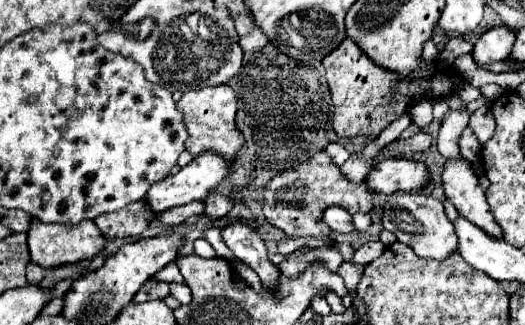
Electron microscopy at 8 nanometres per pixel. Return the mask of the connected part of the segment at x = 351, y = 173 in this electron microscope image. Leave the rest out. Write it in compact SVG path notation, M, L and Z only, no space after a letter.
M352 155L352 157L340 167L340 171L342 171L342 175L344 175L348 181L352 181L352 183L362 183L362 181L366 179L366 175L368 175L368 169L372 169L372 161L376 161L376 159L362 161L362 159L358 159L356 155Z

